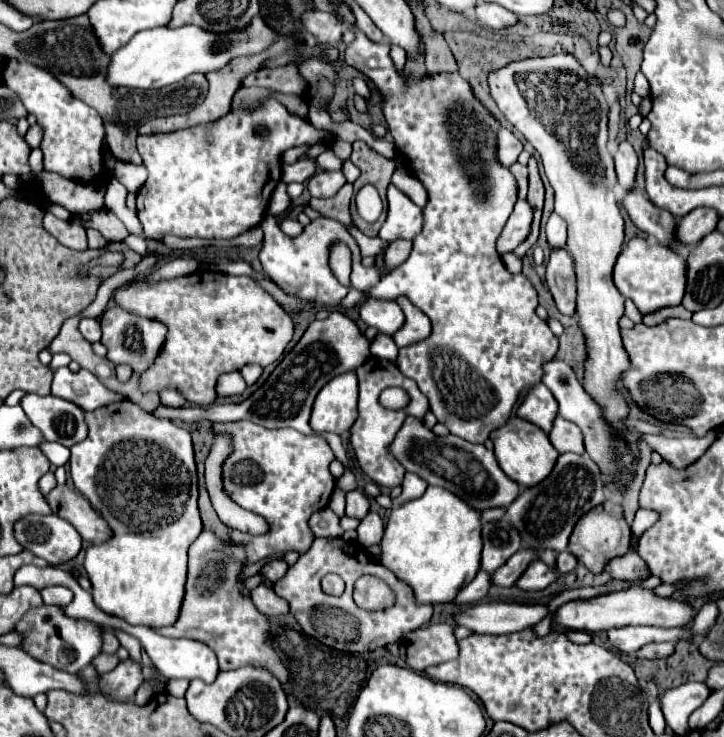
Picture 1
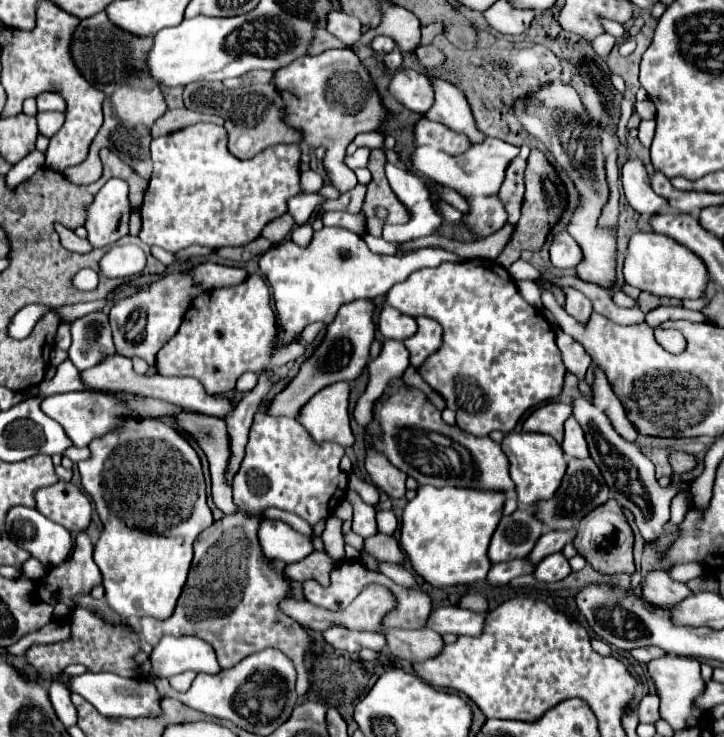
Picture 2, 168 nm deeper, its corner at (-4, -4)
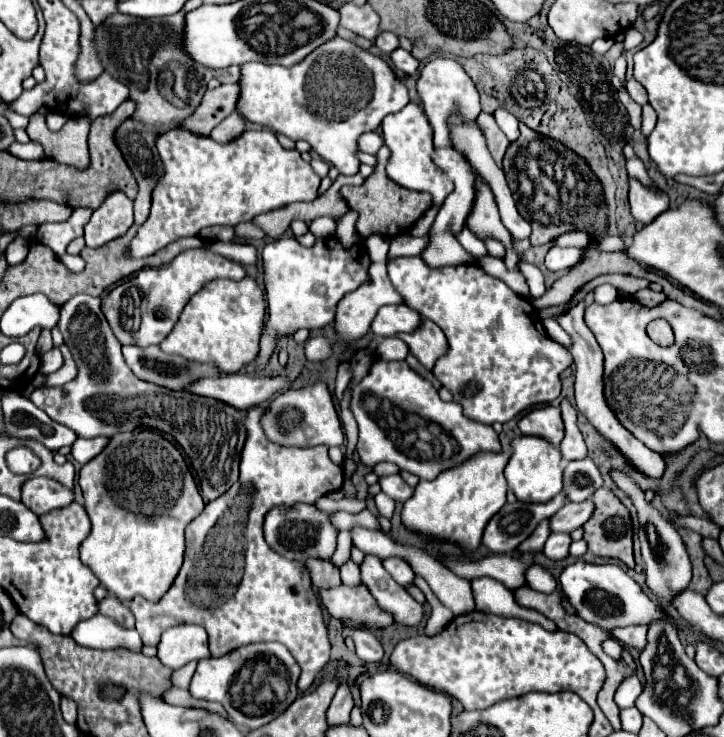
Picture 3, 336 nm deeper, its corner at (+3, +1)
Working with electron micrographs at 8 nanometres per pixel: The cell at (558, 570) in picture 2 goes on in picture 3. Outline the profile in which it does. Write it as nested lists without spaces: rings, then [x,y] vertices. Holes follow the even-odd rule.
[[[556,532],[556,534],[550,534],[548,540],[546,540],[546,546],[544,546],[544,554],[552,560],[562,560],[568,556],[568,548],[570,548],[570,534],[566,532]]]

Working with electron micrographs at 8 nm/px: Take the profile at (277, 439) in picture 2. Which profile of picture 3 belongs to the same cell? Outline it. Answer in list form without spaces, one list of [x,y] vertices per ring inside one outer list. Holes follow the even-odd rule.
[[[264,406],[248,410],[248,440],[242,450],[238,482],[232,484],[218,500],[208,502],[202,514],[186,526],[186,556],[174,584],[158,602],[144,600],[142,596],[132,598],[130,610],[136,616],[136,630],[140,632],[142,642],[146,646],[156,646],[160,642],[160,636],[156,634],[162,634],[166,628],[178,624],[204,626],[210,636],[212,656],[224,656],[240,646],[254,642],[282,642],[302,668],[298,688],[300,692],[306,692],[330,660],[330,640],[324,622],[324,608],[320,604],[316,590],[312,588],[312,580],[308,576],[308,568],[304,566],[304,562],[290,562],[284,556],[276,556],[274,550],[268,548],[262,536],[262,518],[274,506],[292,506],[296,502],[315,504],[324,494],[340,490],[344,482],[344,470],[328,458],[328,446],[284,448],[270,442],[260,426],[262,412]]]

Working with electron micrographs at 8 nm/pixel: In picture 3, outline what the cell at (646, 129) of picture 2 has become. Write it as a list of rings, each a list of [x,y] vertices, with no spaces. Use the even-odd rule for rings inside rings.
[[[646,104],[644,114],[642,114],[642,134],[650,136],[654,126],[656,126],[656,112],[654,112],[654,108],[650,104]]]

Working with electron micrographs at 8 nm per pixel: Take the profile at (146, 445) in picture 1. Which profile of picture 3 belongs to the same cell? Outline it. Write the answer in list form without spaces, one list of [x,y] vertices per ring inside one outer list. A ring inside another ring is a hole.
[[[152,430],[116,434],[104,452],[82,466],[78,482],[86,500],[86,512],[92,522],[92,530],[80,546],[80,560],[96,574],[100,584],[106,586],[108,592],[114,592],[120,600],[128,602],[138,594],[152,602],[160,600],[162,594],[172,586],[182,566],[184,528],[204,510],[204,500],[182,452],[170,440]]]

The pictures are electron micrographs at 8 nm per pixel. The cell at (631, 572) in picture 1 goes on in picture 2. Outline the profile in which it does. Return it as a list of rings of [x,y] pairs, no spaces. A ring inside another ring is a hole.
[[[649,571],[641,583],[643,595],[653,605],[673,605],[683,597],[689,597],[689,589],[685,583],[673,581],[665,571]]]

